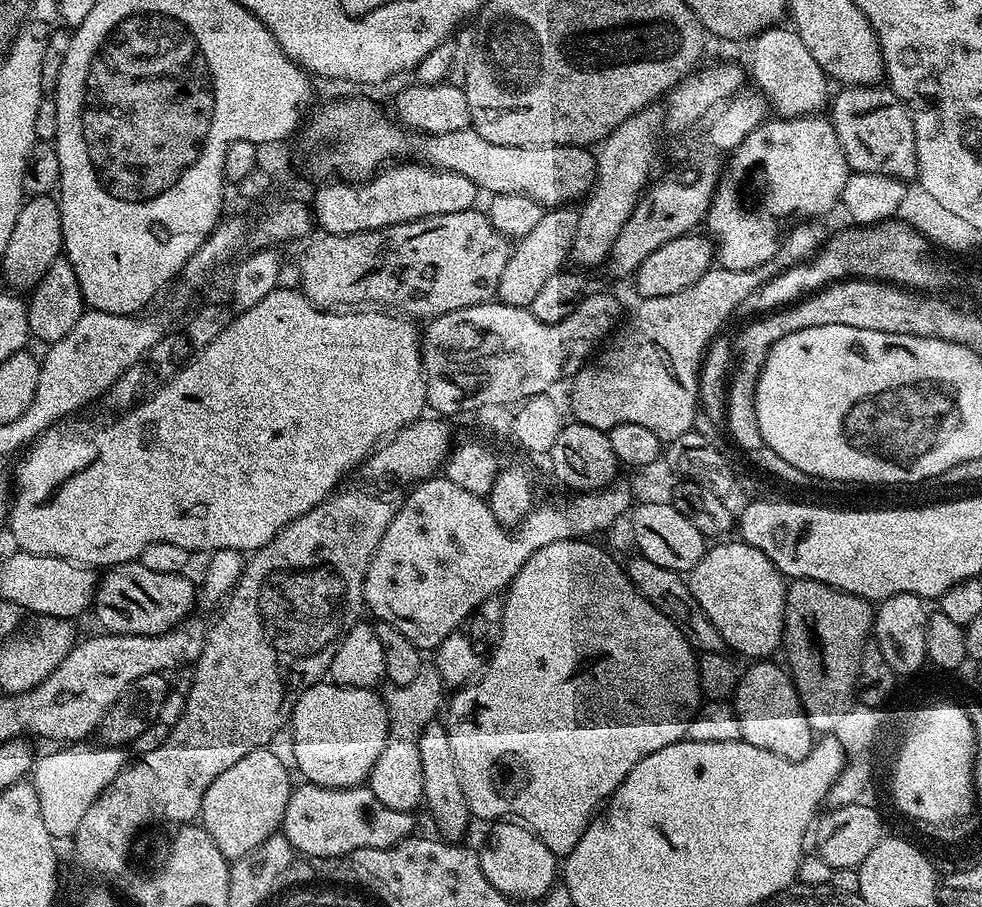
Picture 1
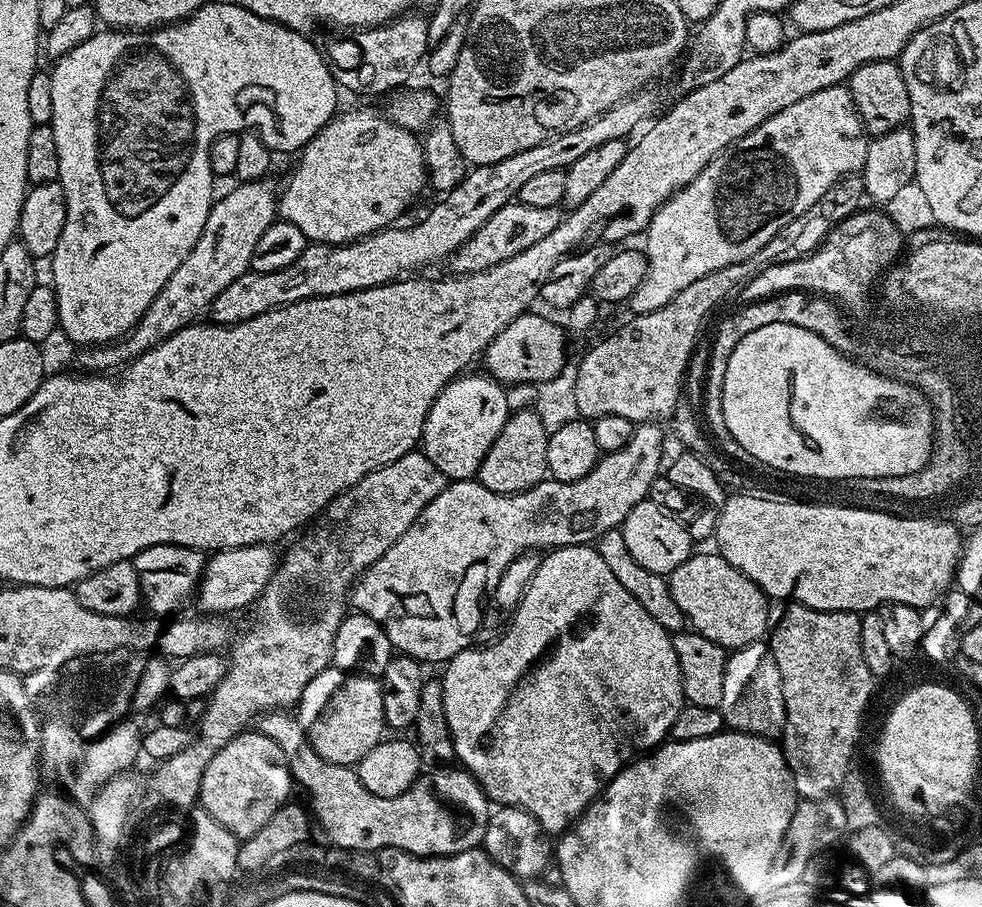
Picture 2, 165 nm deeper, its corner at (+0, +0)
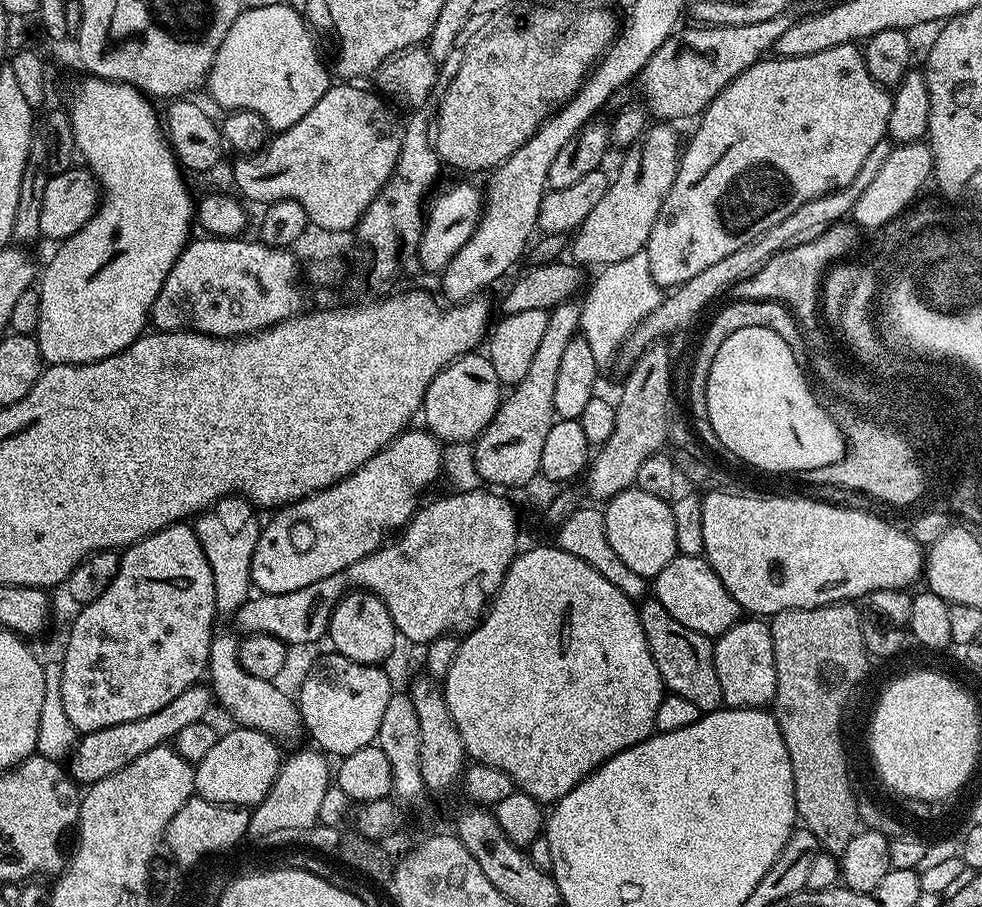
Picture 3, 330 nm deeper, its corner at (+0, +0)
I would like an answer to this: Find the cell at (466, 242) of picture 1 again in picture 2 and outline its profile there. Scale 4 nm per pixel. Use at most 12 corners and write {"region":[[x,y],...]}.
{"region":[[502,206],[452,253],[481,272],[546,238],[560,208]]}

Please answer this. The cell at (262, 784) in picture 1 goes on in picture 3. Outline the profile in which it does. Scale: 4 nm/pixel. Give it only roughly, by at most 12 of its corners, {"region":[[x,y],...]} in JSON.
{"region":[[239,726],[195,764],[195,795],[251,810],[280,773],[277,741]]}

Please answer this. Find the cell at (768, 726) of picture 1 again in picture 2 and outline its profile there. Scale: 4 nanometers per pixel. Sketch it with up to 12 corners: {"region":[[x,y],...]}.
{"region":[[767,643],[729,655],[731,731],[783,737],[782,674]]}

